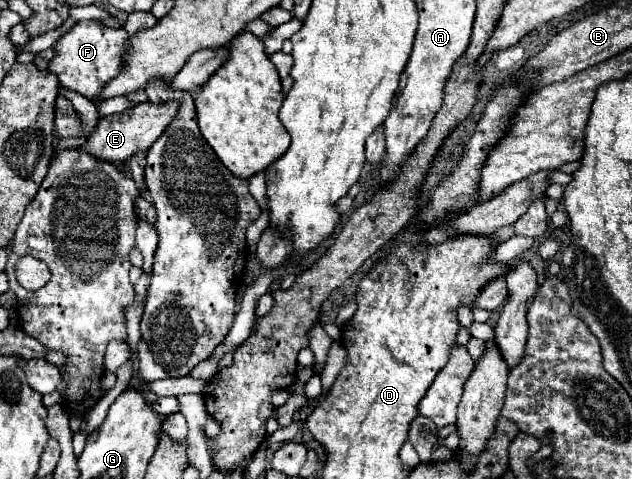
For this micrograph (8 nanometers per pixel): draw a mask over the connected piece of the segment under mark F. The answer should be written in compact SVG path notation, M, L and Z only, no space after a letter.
M81 20L71 32L67 32L55 44L57 54L49 62L49 70L59 78L59 84L63 88L79 92L81 96L97 104L101 100L105 84L109 84L119 74L119 70L123 70L127 44L129 44L129 34L123 28L115 30L103 26L97 20Z

